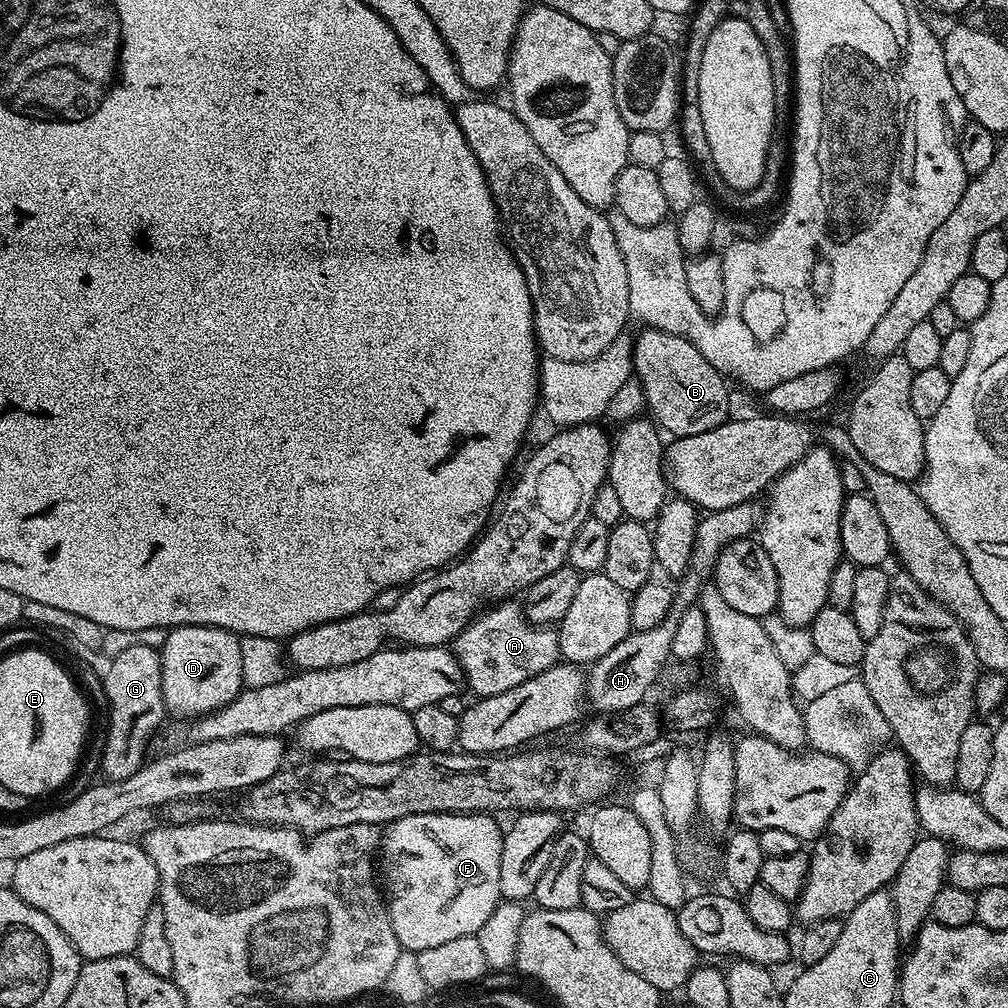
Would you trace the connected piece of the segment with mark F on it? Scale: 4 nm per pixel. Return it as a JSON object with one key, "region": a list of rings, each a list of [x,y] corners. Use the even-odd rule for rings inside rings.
{"region":[[[433,814],[427,818],[409,818],[396,820],[383,829],[382,839],[378,849],[379,863],[384,863],[382,868],[382,892],[386,897],[390,926],[394,926],[394,934],[398,938],[401,949],[417,953],[430,950],[430,946],[442,946],[442,942],[451,942],[454,938],[474,936],[483,923],[494,913],[496,905],[502,900],[498,886],[498,866],[502,862],[502,842],[504,832],[495,824],[493,817],[488,814]]]}

